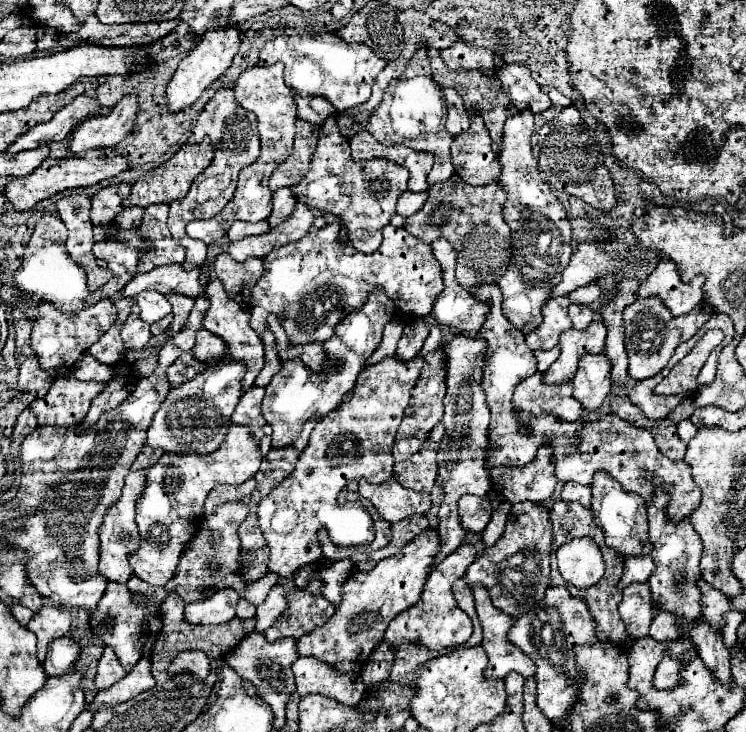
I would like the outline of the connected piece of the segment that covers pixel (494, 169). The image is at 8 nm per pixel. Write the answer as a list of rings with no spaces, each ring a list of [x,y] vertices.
[[[476,110],[470,114],[470,128],[452,142],[452,164],[464,182],[480,186],[500,180],[500,162],[490,148],[490,136]]]

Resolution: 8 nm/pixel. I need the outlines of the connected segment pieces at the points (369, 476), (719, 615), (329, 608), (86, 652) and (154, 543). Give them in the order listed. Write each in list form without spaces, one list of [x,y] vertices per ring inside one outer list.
[[[422,356],[408,362],[384,358],[378,364],[366,366],[356,380],[352,398],[318,420],[292,476],[258,504],[258,522],[270,548],[270,572],[290,578],[300,566],[316,562],[322,556],[316,538],[320,528],[328,530],[336,546],[368,546],[374,540],[374,524],[368,510],[360,502],[338,506],[336,498],[350,480],[364,478],[372,484],[382,484],[392,476],[394,458],[390,450],[422,366]]]
[[[702,578],[698,580],[698,588],[702,592],[702,618],[706,624],[710,624],[714,630],[722,632],[726,622],[724,622],[724,612],[730,610],[730,602],[728,598],[712,588],[708,582],[704,582]]]
[[[292,588],[286,594],[288,598],[288,610],[286,614],[276,620],[272,628],[264,632],[268,642],[280,640],[280,638],[302,638],[304,634],[310,634],[314,628],[320,628],[326,624],[326,620],[336,612],[336,608],[322,596],[312,596],[306,590]]]
[[[100,644],[84,646],[80,652],[80,658],[74,666],[74,668],[80,668],[84,672],[84,680],[82,680],[84,694],[86,694],[86,690],[96,690],[96,694],[98,694],[98,688],[94,686],[94,676],[96,676],[96,666],[98,666],[98,660],[102,656],[102,650],[104,650],[104,646],[100,646]]]
[[[232,424],[224,438],[224,444],[208,456],[172,456],[164,454],[152,468],[148,468],[148,480],[142,496],[136,504],[136,524],[140,530],[140,548],[128,556],[134,574],[148,584],[166,584],[176,570],[178,558],[196,534],[202,522],[202,504],[208,492],[218,484],[242,484],[252,478],[262,462],[260,440],[262,430],[250,434],[248,426]]]

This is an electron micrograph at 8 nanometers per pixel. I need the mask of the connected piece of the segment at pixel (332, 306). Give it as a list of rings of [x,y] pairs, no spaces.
[[[328,224],[320,230],[312,230],[298,242],[272,250],[264,258],[264,276],[258,280],[256,288],[252,288],[250,296],[250,326],[258,332],[266,350],[264,368],[254,382],[256,386],[266,386],[282,364],[276,338],[268,328],[270,314],[280,320],[290,344],[298,346],[328,340],[334,334],[334,326],[352,310],[360,308],[374,286],[382,286],[402,314],[426,318],[432,312],[434,300],[444,284],[442,268],[428,244],[416,240],[404,228],[388,224],[383,228],[380,248],[372,254],[364,254],[350,244],[338,246],[335,232],[338,232],[338,224]]]

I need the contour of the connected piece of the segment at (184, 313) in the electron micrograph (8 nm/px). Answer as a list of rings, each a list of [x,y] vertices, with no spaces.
[[[168,296],[168,300],[172,304],[174,320],[172,320],[170,328],[164,332],[166,334],[166,340],[170,340],[174,334],[178,334],[184,328],[186,320],[188,320],[188,314],[190,314],[190,310],[194,306],[194,300],[192,298],[186,298],[186,296]]]

